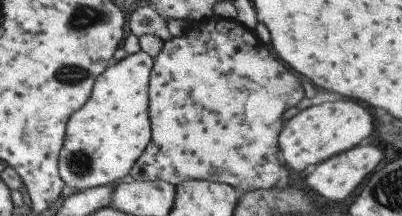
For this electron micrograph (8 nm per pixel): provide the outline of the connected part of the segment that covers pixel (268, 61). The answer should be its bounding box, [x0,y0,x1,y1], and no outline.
[128,17,304,193]

